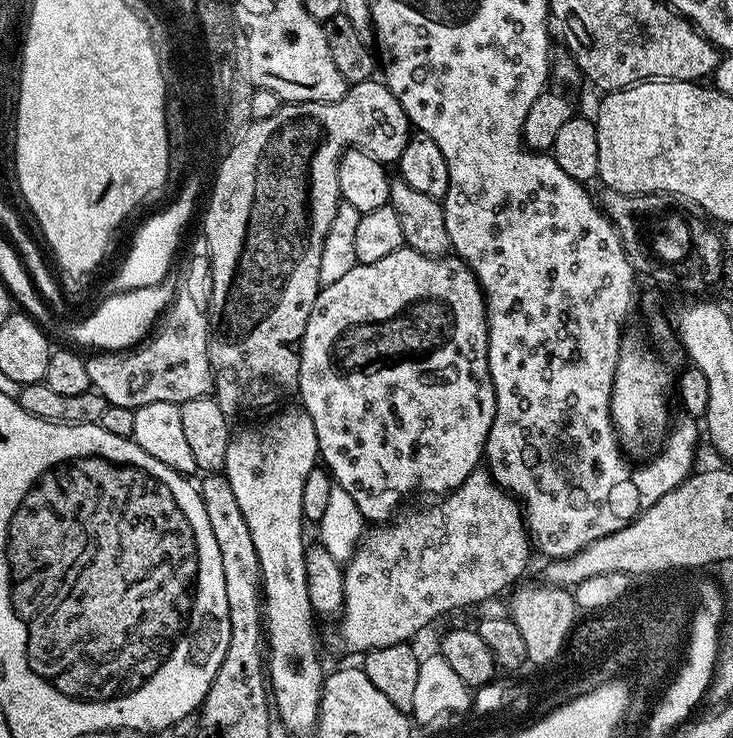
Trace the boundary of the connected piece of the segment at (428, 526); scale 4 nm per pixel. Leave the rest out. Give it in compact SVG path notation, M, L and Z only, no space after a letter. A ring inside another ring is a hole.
M472 472L462 486L437 500L440 501L429 508L416 508L405 516L397 515L391 522L381 523L373 536L372 533L365 535L347 561L344 568L344 610L338 623L340 640L350 651L363 654L382 646L411 641L411 636L422 631L431 620L455 608L468 608L471 604L472 607L478 606L484 600L499 597L503 588L511 589L517 583L516 576L523 574L528 548L530 552L530 533L521 505L493 480L491 472ZM508 524L516 531L509 536Z

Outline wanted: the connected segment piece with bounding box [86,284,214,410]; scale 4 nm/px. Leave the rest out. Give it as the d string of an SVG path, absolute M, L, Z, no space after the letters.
M180 284L155 329L156 337L149 344L141 343L132 351L100 350L89 355L86 374L90 374L92 388L109 404L133 410L150 402L181 405L190 402L190 398L209 395L214 388L208 353L209 296L207 287Z

